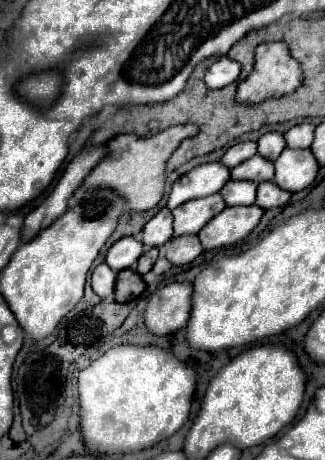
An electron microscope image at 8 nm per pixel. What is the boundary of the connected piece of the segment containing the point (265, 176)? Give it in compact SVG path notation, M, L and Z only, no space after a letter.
M254 155L252 159L232 169L232 179L252 179L256 183L262 183L272 181L272 177L274 177L274 163L264 159L262 155Z

